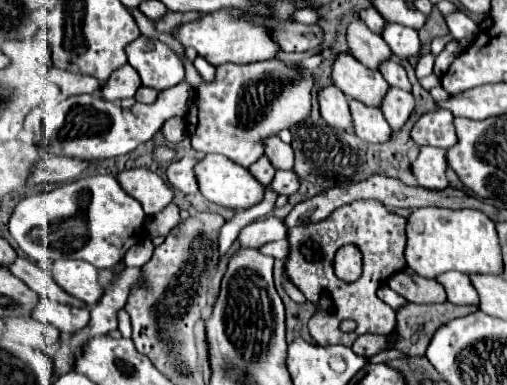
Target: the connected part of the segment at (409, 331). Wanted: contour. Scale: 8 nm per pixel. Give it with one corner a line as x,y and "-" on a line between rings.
450,302
446,304
408,304
398,310
398,342
394,348
408,356
424,356
432,334
446,322
466,316
474,308
458,308

